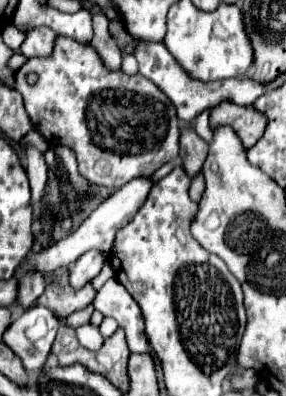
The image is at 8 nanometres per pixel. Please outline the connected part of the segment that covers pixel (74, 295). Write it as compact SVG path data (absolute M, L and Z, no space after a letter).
M64 270L60 276L56 276L46 286L44 294L38 298L38 304L34 304L34 306L46 306L48 310L58 314L60 318L66 318L72 312L90 306L96 296L96 290L92 288L92 284L88 282L80 290L74 290L70 286L70 282L66 282L66 274L68 274L68 270Z

